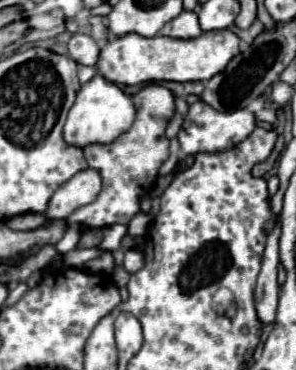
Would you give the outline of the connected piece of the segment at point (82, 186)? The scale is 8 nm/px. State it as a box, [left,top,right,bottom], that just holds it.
[45,169,101,221]

